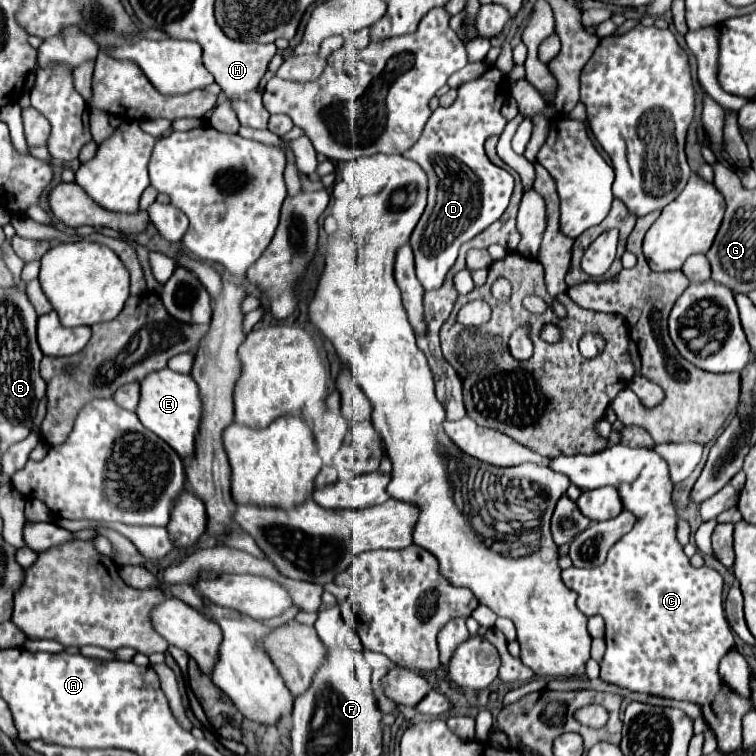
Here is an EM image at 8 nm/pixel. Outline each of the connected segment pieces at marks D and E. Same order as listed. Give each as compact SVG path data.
M493 65L481 77L463 83L457 91L459 95L455 103L445 109L435 109L419 141L403 153L403 157L417 161L429 179L429 203L409 239L413 253L415 253L417 279L427 291L437 289L437 285L443 283L443 277L447 275L447 271L453 267L457 259L459 247L465 241L479 235L483 229L487 229L491 223L495 223L503 215L503 211L509 205L509 197L513 193L513 177L505 169L493 165L487 159L485 149L483 149L485 139L491 135L501 135L507 125L505 117L501 115L501 107L509 97L509 77Z
M159 369L157 373L149 373L139 381L141 395L139 395L139 405L135 409L139 421L159 435L165 443L169 443L179 457L187 457L195 449L195 435L199 431L199 421L201 421L201 397L197 383L193 381L191 375L175 373L171 369Z

